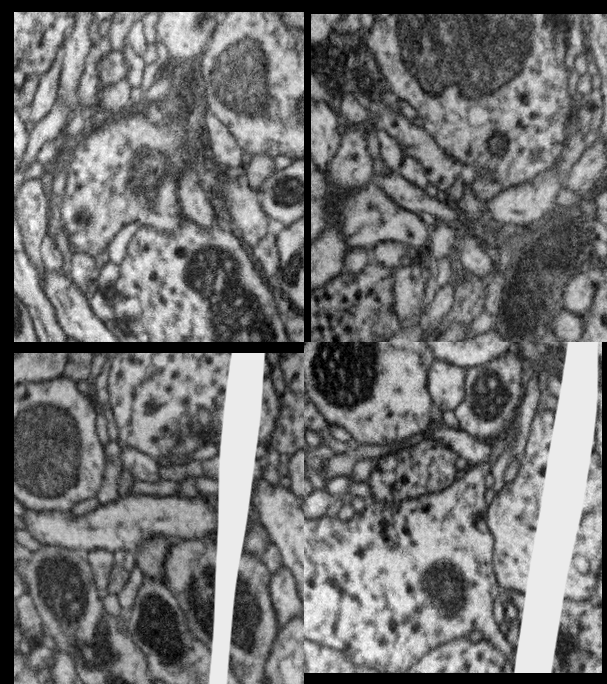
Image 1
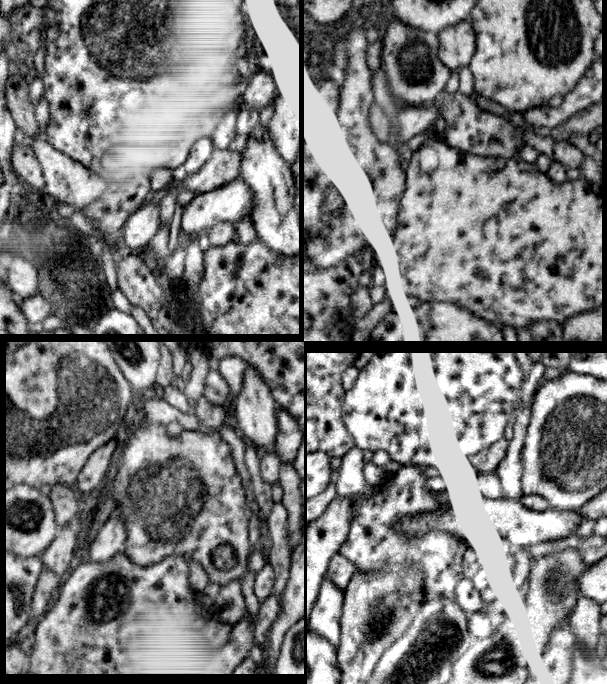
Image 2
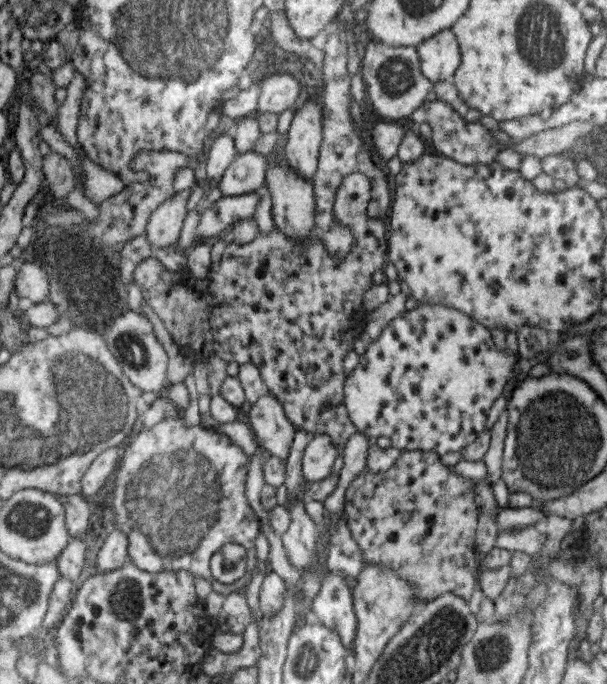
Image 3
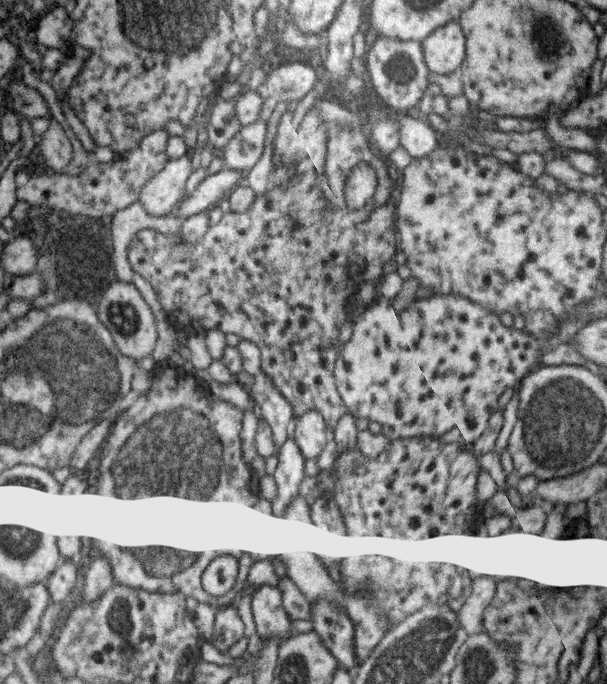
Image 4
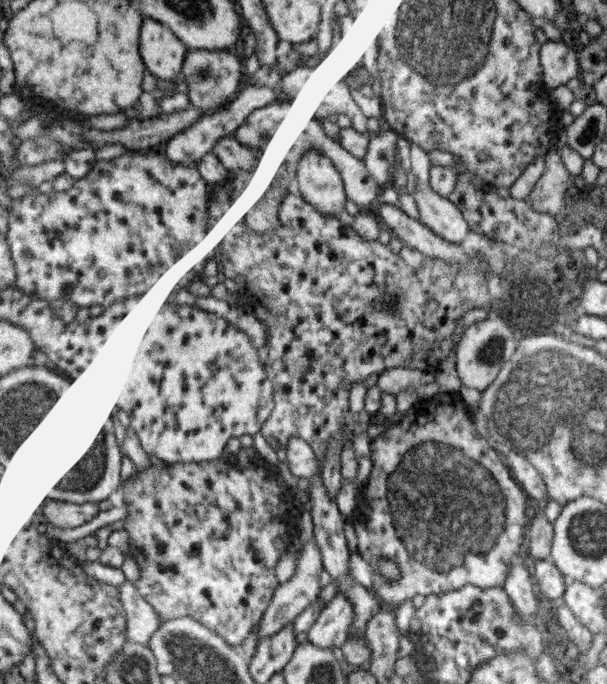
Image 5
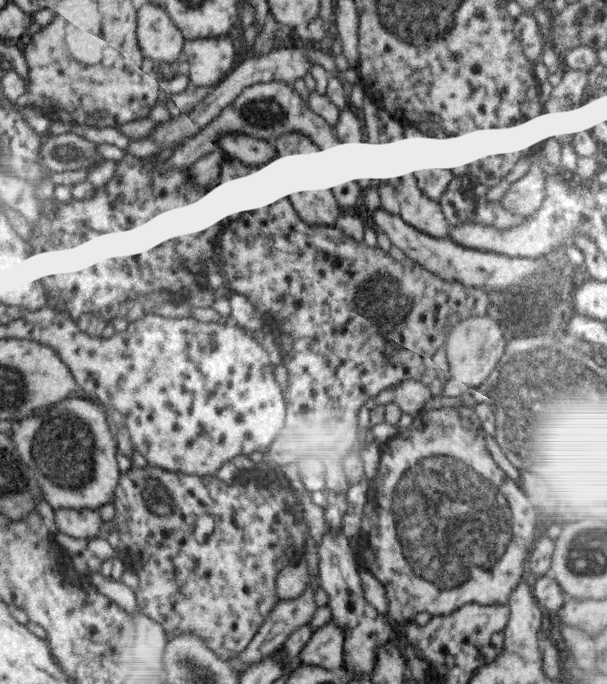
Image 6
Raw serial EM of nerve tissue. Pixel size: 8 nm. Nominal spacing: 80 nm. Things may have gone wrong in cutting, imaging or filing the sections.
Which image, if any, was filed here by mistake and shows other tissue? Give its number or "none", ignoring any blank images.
none

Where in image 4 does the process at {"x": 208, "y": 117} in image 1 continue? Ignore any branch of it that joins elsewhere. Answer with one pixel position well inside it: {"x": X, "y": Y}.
{"x": 83, "y": 456}

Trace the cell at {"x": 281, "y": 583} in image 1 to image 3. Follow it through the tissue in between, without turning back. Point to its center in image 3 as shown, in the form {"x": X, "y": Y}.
{"x": 333, "y": 607}

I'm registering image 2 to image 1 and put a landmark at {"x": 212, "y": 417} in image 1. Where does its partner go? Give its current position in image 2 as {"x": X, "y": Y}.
{"x": 385, "y": 422}

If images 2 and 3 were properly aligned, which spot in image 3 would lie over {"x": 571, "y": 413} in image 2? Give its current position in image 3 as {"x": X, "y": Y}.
{"x": 548, "y": 411}

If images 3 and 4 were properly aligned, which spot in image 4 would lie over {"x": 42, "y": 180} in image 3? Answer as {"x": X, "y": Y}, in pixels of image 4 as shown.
{"x": 38, "y": 151}

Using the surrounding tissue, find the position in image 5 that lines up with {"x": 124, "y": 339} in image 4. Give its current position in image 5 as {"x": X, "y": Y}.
{"x": 485, "y": 373}

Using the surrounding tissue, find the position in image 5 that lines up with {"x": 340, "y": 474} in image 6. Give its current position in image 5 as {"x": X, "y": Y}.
{"x": 334, "y": 459}

